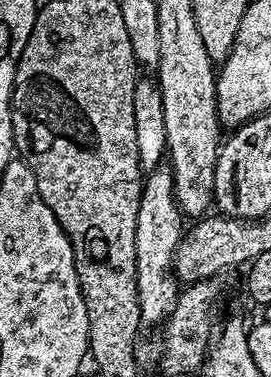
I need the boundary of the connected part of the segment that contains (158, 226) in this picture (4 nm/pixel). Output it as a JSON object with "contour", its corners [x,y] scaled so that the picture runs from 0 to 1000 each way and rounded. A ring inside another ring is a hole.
{"contour":[[[590,430],[579,443],[554,448],[546,467],[557,469],[528,477],[528,515],[506,568],[498,735],[517,851],[531,862],[583,862],[613,851],[653,793],[653,745],[631,719],[646,655],[679,623],[683,594],[672,594],[679,576],[646,525],[646,464],[631,456],[627,432]]]}

